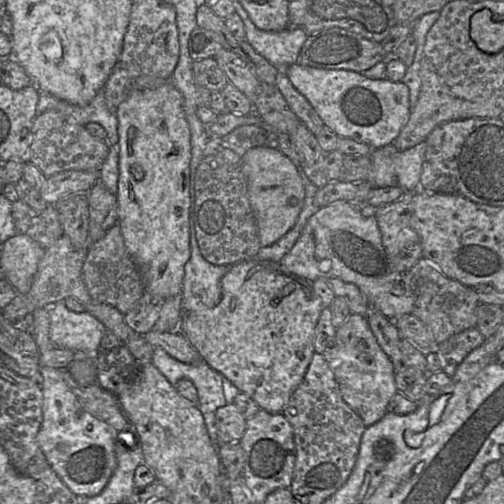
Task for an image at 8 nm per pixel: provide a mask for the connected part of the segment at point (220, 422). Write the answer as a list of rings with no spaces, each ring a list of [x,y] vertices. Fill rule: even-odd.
[[[235,403],[226,404],[216,411],[216,447],[240,442],[246,429],[246,419]]]

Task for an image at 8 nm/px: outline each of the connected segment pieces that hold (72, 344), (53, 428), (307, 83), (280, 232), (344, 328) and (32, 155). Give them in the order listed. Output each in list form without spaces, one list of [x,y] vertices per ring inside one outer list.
[[[63,300],[50,307],[49,315],[52,343],[73,351],[74,360],[95,361],[97,368],[100,342],[106,333],[104,325],[86,310],[77,313],[68,309]]]
[[[40,368],[43,420],[37,442],[51,468],[77,497],[96,496],[105,488],[117,466],[116,432],[84,411],[58,369]]]
[[[298,63],[286,67],[285,73],[327,128],[340,138],[367,144],[372,150],[392,144],[409,119],[409,88],[402,82],[371,80],[358,72],[316,69]]]
[[[258,146],[248,150],[241,158],[241,168],[260,245],[270,246],[282,238],[298,219],[305,199],[301,178],[293,163],[278,149],[270,146]]]
[[[351,313],[346,322],[336,329],[332,345],[322,353],[331,368],[343,400],[369,427],[387,413],[387,406],[396,394],[397,370],[373,335],[366,317]]]
[[[47,110],[35,116],[32,135],[28,161],[46,177],[68,170],[99,172],[110,146],[113,146],[92,136],[84,126],[69,122],[64,115],[55,110]]]

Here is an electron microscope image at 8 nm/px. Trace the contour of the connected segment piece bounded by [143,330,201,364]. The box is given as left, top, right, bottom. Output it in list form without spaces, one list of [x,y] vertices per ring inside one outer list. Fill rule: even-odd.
[[[155,332],[143,335],[154,348],[161,348],[172,358],[185,363],[197,364],[201,357],[181,332]]]

